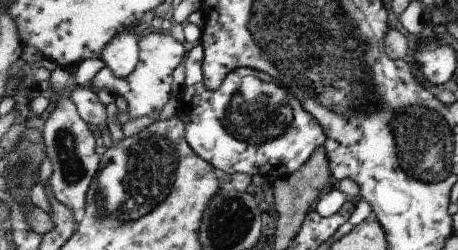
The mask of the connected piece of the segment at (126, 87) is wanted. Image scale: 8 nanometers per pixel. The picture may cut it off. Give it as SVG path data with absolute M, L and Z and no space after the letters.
M164 30L153 31L140 40L141 60L138 68L130 73L130 76L118 78L107 67L100 70L92 83L100 86L115 96L121 96L128 102L129 116L140 118L140 116L156 116L170 106L170 100L174 98L174 74L178 74L178 66L190 58L190 46L184 46L184 42L176 40Z

